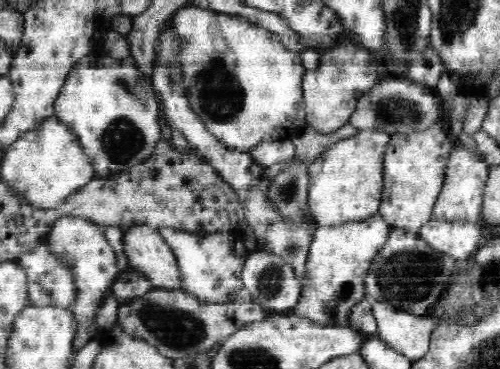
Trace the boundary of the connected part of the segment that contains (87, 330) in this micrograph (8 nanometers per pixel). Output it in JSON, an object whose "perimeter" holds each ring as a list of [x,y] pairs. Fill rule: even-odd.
{"perimeter":[[[65,215],[54,223],[51,234],[51,249],[57,255],[67,254],[76,267],[76,284],[78,295],[75,305],[70,307],[79,322],[79,329],[75,340],[75,349],[95,340],[96,329],[95,315],[108,295],[109,285],[113,285],[121,273],[117,264],[117,256],[113,246],[109,244],[105,227],[93,222],[91,218],[82,218],[80,215]]]}

